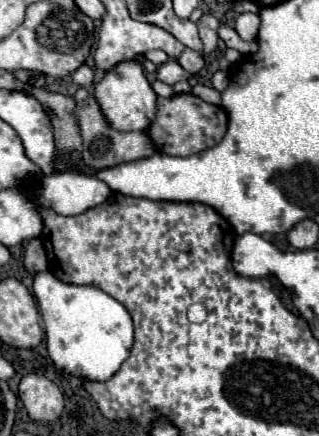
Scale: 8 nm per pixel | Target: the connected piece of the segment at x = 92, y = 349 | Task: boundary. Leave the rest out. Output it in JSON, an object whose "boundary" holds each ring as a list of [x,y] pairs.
{"boundary":[[[51,272],[33,276],[33,292],[45,322],[47,350],[55,366],[77,378],[109,380],[127,360],[133,346],[133,322],[125,306],[95,286],[65,284]]]}

